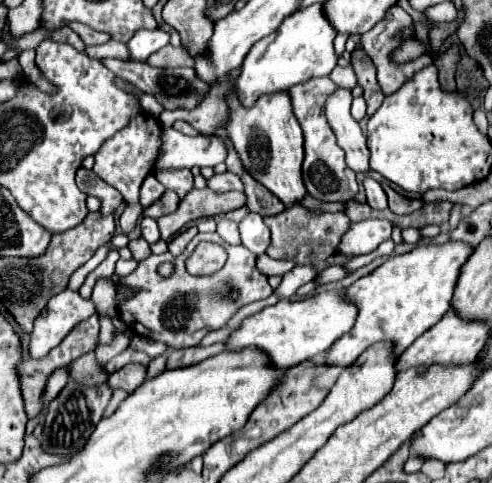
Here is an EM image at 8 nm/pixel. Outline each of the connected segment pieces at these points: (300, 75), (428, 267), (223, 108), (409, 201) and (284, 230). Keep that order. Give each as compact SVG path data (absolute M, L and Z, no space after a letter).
M312 4L288 16L276 32L256 42L248 52L242 64L242 74L234 84L240 102L244 106L252 106L262 94L288 90L290 86L306 82L310 78L328 76L338 60L332 44L334 38L336 30L324 16L324 4Z
M466 242L422 244L414 250L388 258L372 274L360 278L348 288L350 300L360 308L354 328L332 344L328 364L348 366L368 346L380 340L392 340L396 356L400 356L424 330L432 328L450 308L460 268L470 258L474 248Z
M228 82L212 84L212 90L194 110L163 110L159 120L164 129L173 126L177 120L190 122L200 134L214 134L218 126L226 126L228 122L228 106L226 94L230 92Z
M382 184L384 186L384 192L388 196L388 204L390 204L390 210L394 214L410 214L414 210L420 210L424 206L424 202L420 198L404 198L400 196L398 192L394 192L388 184Z
M300 204L286 208L284 212L272 216L272 258L292 260L296 264L314 264L320 272L326 268L326 258L336 252L342 234L348 230L348 216L344 212L316 214Z

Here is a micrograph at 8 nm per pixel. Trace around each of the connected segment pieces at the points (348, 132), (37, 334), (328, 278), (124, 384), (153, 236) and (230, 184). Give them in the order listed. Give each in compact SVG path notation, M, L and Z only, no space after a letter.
M336 88L332 96L328 96L324 114L326 120L336 134L336 140L340 148L346 152L346 164L354 172L366 172L368 166L368 148L366 148L366 136L362 134L358 122L350 114L352 104L352 92L348 88Z
M74 290L56 294L36 318L34 330L30 334L30 344L26 348L28 356L34 360L44 358L64 340L64 336L68 336L76 324L88 320L94 314L98 314L98 310L92 298L82 298Z
M341 265L330 266L320 273L316 280L320 285L327 284L345 278L348 275L348 271Z
M128 364L120 370L116 370L114 374L110 374L108 378L108 384L110 388L122 388L126 392L134 392L142 382L144 382L144 376L146 376L146 366L142 364Z
M142 218L140 220L140 228L142 228L142 236L146 238L148 244L154 244L156 240L160 240L160 232L158 232L158 224L152 218Z
M224 172L224 174L216 174L214 178L208 180L208 186L216 192L226 192L226 190L244 190L242 180L232 174L232 172Z

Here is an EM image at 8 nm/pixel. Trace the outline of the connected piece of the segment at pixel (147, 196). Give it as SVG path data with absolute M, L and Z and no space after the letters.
M150 174L146 180L144 180L144 184L142 184L142 188L140 188L140 204L142 204L142 208L148 208L152 202L156 202L162 194L164 194L164 186Z

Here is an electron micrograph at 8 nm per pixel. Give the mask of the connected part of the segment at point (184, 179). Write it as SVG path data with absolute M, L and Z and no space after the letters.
M160 168L160 172L154 172L154 176L168 188L178 194L178 198L184 198L194 188L194 176L188 168Z

